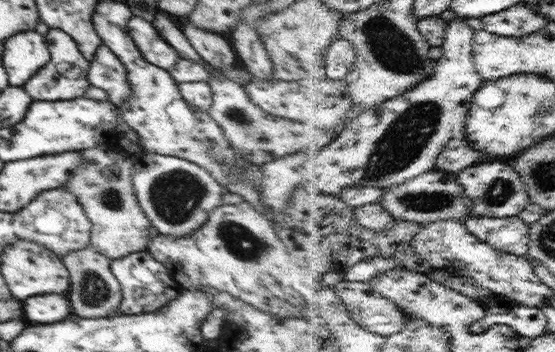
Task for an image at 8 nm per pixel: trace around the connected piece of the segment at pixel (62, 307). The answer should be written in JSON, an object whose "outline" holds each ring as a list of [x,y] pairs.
{"outline":[[[41,294],[22,301],[27,320],[39,324],[59,322],[71,314],[69,300],[61,294]]]}

